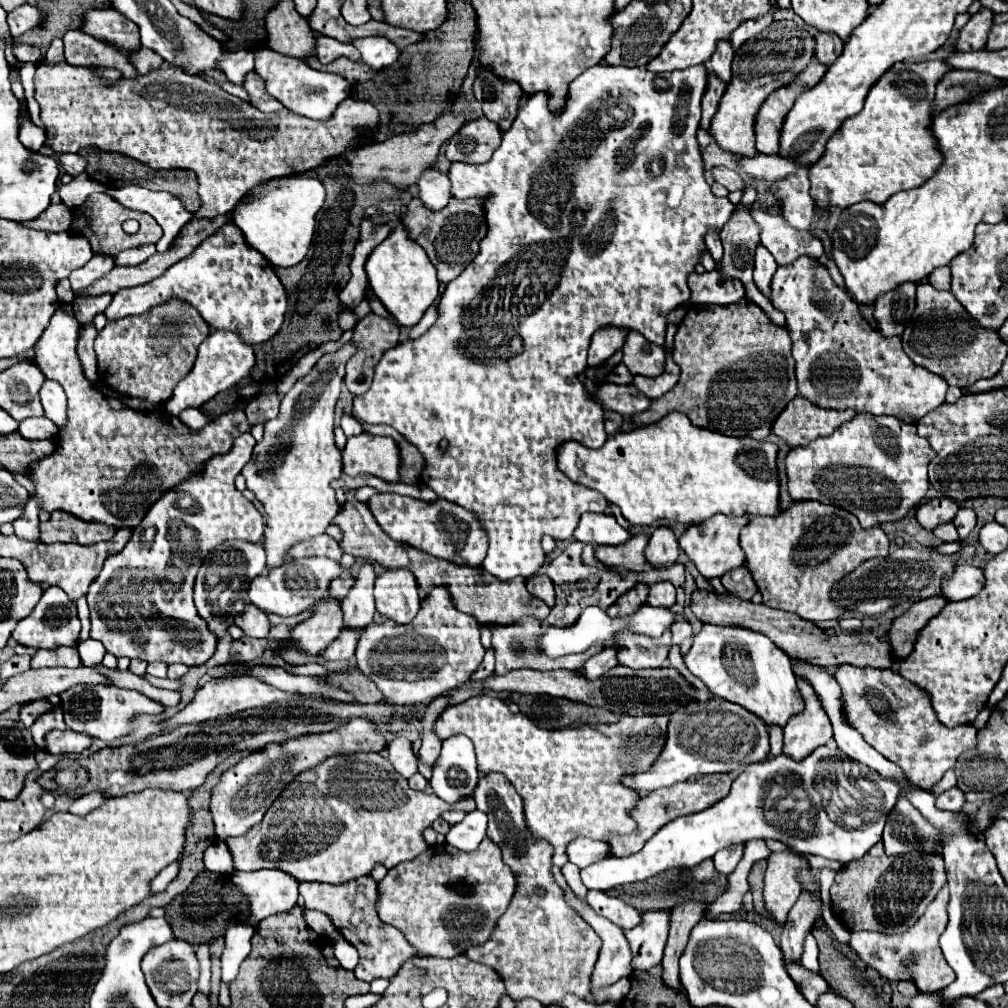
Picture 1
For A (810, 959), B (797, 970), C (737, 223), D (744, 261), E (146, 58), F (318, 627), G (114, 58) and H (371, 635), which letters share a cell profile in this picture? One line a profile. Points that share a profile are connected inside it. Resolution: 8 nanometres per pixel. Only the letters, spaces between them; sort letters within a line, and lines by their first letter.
A
B
C D
E
F
G
H

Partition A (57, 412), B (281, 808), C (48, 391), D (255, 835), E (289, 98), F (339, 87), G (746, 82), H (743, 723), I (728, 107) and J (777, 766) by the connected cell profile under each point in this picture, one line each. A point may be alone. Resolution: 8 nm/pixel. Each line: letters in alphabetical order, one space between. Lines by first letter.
A C
B D
E F
G I
H
J

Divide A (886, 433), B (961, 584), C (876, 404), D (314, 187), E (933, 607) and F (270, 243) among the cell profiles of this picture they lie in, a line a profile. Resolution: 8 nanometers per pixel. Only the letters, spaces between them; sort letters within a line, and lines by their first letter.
A
B
C
D F
E

